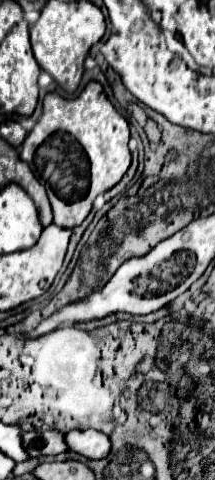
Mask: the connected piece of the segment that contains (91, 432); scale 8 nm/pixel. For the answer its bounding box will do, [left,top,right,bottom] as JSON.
[65,429,109,459]

